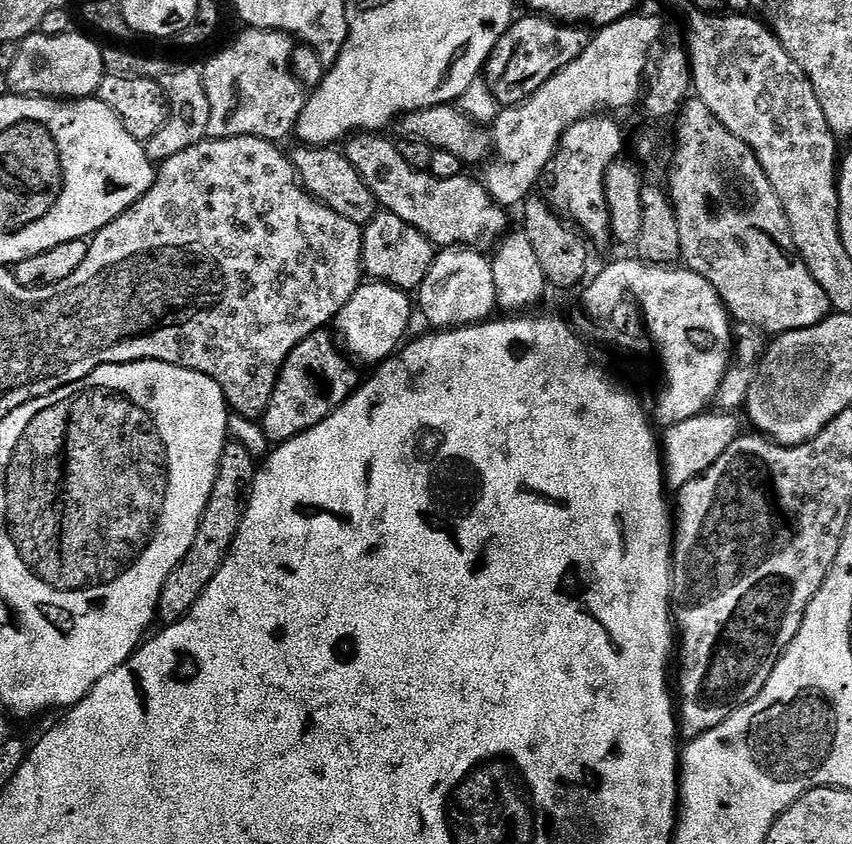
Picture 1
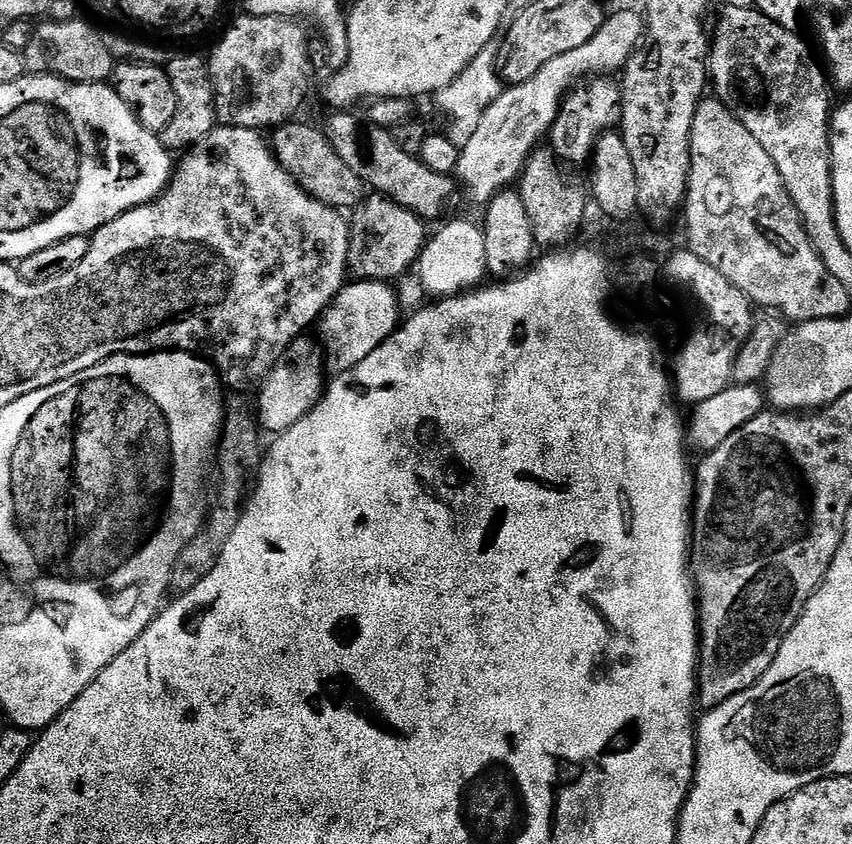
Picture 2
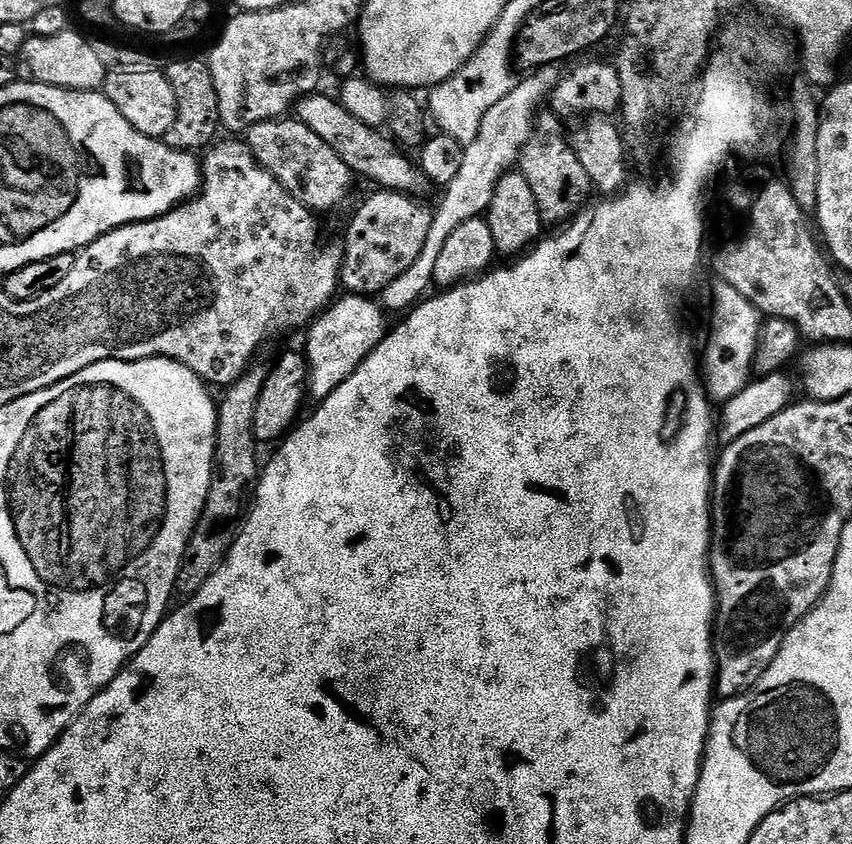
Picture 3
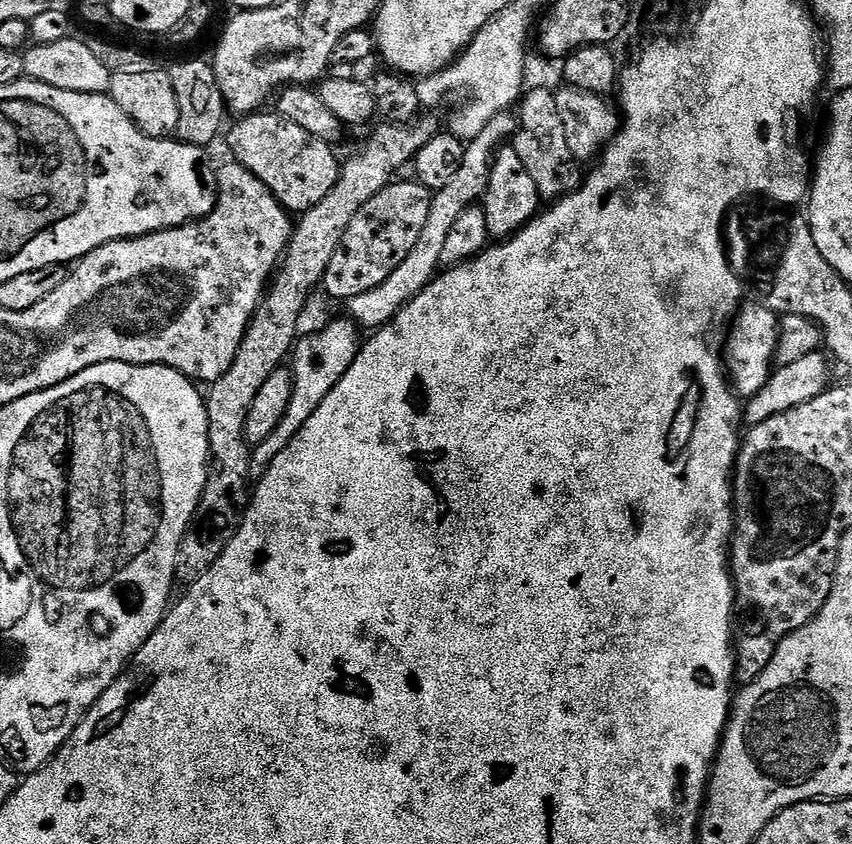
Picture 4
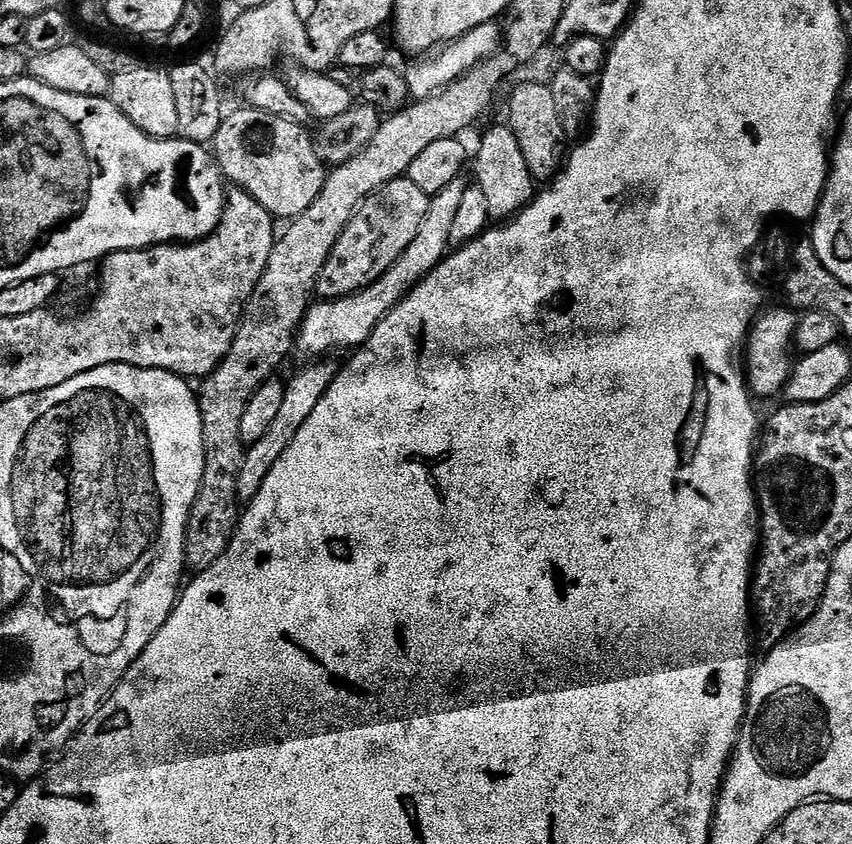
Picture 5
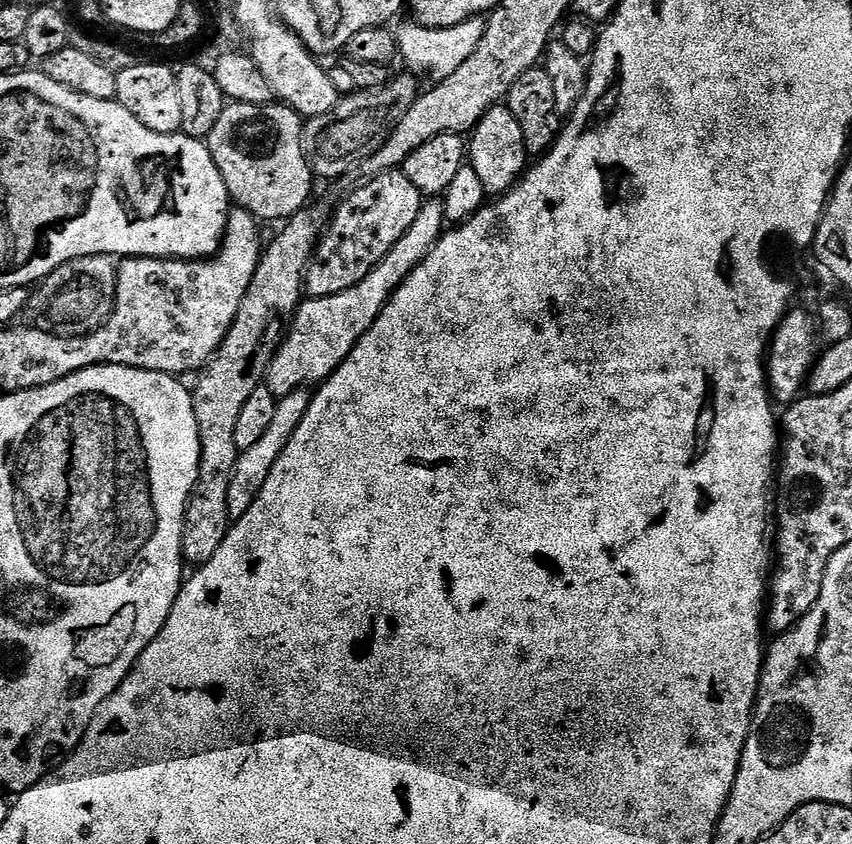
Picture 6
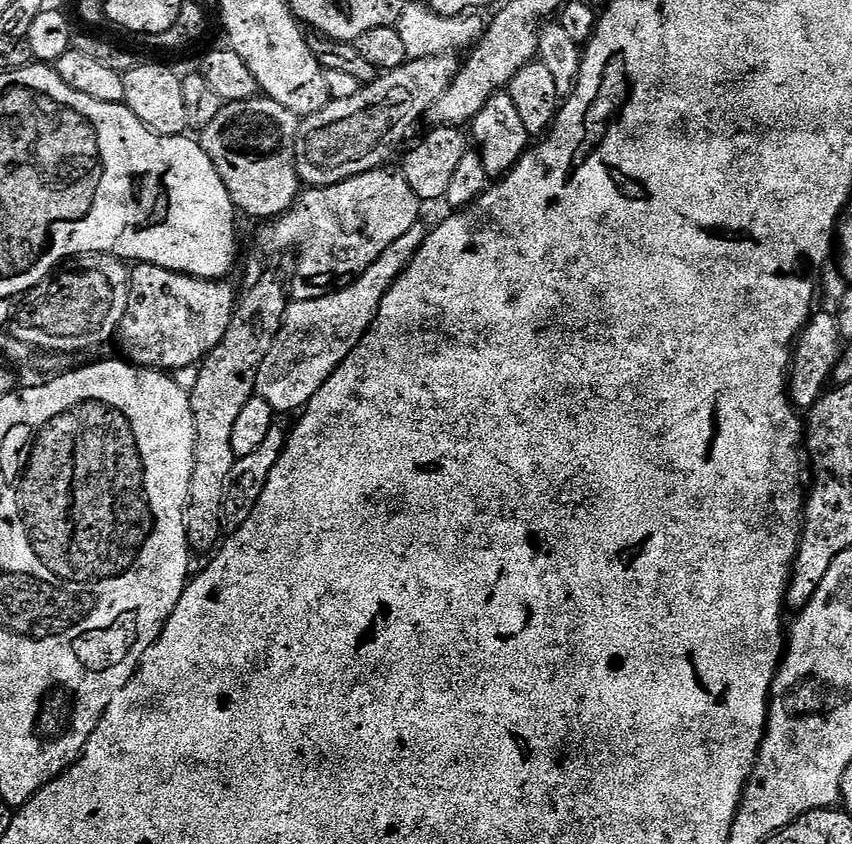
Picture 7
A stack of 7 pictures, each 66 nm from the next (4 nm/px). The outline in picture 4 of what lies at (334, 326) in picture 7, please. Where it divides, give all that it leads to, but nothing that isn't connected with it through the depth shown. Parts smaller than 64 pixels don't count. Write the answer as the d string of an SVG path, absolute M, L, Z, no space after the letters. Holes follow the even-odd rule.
M506 111L494 117L487 124L486 130L482 130L482 134L478 134L478 138L467 141L462 167L455 172L454 179L441 192L435 193L432 197L429 218L426 226L422 226L418 246L414 246L414 250L404 259L402 266L398 266L398 270L394 270L394 274L390 274L390 278L386 278L386 282L382 282L377 288L371 288L362 294L353 296L347 301L347 315L355 320L357 325L363 326L365 329L368 327L368 330L384 327L425 286L436 279L438 269L441 267L441 265L439 266L440 260L445 259L446 238L450 234L454 222L458 222L458 214L473 207L483 197L484 191L488 189L492 157L496 155L501 145L515 137L517 127L517 117L511 111Z

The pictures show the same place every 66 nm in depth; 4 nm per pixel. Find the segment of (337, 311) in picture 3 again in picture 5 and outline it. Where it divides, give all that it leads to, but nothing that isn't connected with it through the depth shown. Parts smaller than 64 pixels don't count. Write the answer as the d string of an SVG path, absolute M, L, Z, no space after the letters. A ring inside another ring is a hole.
M328 362L305 363L308 365L292 381L289 379L285 383L282 406L278 415L274 417L270 430L266 430L266 434L262 434L262 438L258 438L258 442L247 445L244 460L240 463L238 478L238 494L241 501L253 500L258 494L258 490L262 490L262 482L266 482L266 474L270 474L270 470L274 470L274 462L278 462L278 458L282 458L282 454L286 454L286 446L290 446L290 442L294 442L294 437L298 435L298 430L302 430L306 418L310 418L310 414L314 414L314 406L318 406L318 402L334 382L338 371L337 365L324 363Z

